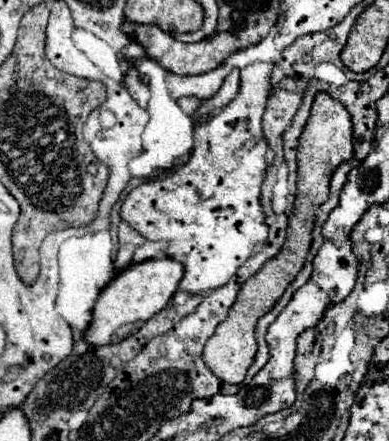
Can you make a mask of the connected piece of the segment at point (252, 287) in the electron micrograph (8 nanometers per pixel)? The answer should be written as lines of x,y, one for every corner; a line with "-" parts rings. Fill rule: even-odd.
317,93
309,123
303,129
303,135
299,137
297,147
297,165
299,165
299,177
297,177
297,199
295,209
289,219
287,229
287,241
281,247
279,255
269,259
265,267
247,279
243,287
237,293
237,299
229,311
229,317
215,329
213,337
207,341
203,349
203,361
205,365
225,383
239,385
243,383
249,367
253,365
255,353
257,353
257,341
255,341
255,325
257,321
273,309
273,305
283,297
289,283
297,277
301,271
305,257
311,249
311,231
315,225
315,211
329,199
329,181
335,169
353,159
353,123
351,115
345,109
345,105
337,99
333,99
329,93

